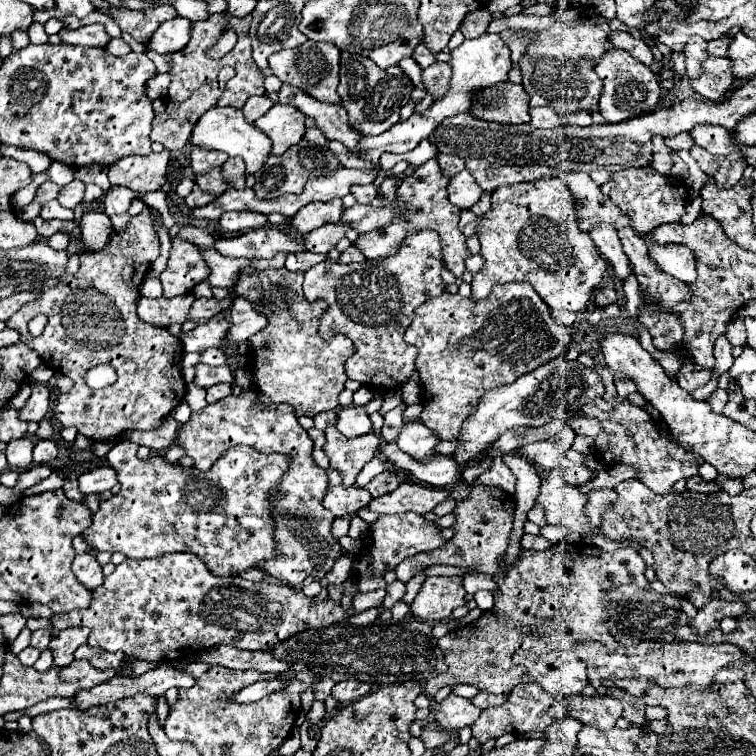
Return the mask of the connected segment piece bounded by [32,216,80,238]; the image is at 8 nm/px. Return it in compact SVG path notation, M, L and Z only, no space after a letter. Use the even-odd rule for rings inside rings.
M36 216L36 218L32 220L32 224L36 226L38 234L40 234L40 236L44 236L44 238L50 238L52 234L56 234L56 232L60 232L60 230L68 230L72 236L80 234L80 230L78 230L78 226L76 226L74 222L60 222L60 220L42 220L40 216Z

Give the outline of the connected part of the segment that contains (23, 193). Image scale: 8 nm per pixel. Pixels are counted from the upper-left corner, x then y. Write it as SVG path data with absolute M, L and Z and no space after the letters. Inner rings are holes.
M35 174L33 176L34 179L32 182L28 186L18 190L12 197L12 204L15 209L21 209L30 204L35 196L37 187L42 184L44 180L48 180L46 174Z

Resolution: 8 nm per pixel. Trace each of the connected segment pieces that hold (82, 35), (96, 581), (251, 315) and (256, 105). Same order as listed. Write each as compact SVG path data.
M86 24L76 30L66 30L62 28L58 32L60 40L64 44L80 44L80 46L96 46L96 48L106 48L110 36L106 34L102 24Z
M84 552L84 554L78 554L72 562L72 572L76 574L76 578L80 580L80 584L88 590L94 590L98 588L102 582L104 582L104 576L102 576L102 568L100 564L96 562L94 554L92 552Z
M238 296L232 302L230 318L232 318L232 326L228 330L230 344L240 344L240 342L248 340L250 336L254 336L258 330L262 330L268 324L268 318L264 314L260 314L254 308L254 302L250 302L244 296Z
M250 96L248 102L244 104L244 118L248 122L254 122L258 120L262 114L266 114L270 108L274 106L274 102L268 98L268 96Z

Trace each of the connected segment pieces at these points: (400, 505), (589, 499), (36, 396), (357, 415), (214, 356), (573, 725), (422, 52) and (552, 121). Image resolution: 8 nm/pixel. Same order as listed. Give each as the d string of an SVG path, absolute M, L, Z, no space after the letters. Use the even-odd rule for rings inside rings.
M402 482L394 492L374 498L368 508L379 514L401 514L406 510L426 514L442 504L450 492L446 488L430 488L422 484Z
M600 488L600 490L590 490L586 494L586 514L590 518L590 522L596 527L600 527L602 520L604 520L604 512L616 504L618 500L618 494L614 488Z
M34 384L32 396L28 398L26 406L20 410L20 416L24 420L40 422L44 418L44 414L48 412L48 404L50 404L50 390L44 384Z
M364 406L342 408L338 412L336 424L338 424L338 430L348 438L356 438L356 436L372 432L372 422L370 422L370 416L366 414Z
M208 348L204 352L200 352L200 362L204 364L210 364L210 366L224 366L228 362L224 350L220 348Z
M562 718L562 720L554 722L548 728L546 738L552 740L552 742L556 742L556 744L572 744L574 746L574 744L578 744L576 736L582 730L582 726L584 724L580 720L576 720L576 718Z
M418 44L418 46L416 46L416 50L414 50L412 58L414 58L416 62L420 62L420 66L422 66L422 68L426 68L426 66L430 66L430 64L434 64L434 62L436 62L436 54L434 54L434 52L430 52L424 44Z
M530 108L530 118L534 128L556 128L562 124L562 116L554 108Z

